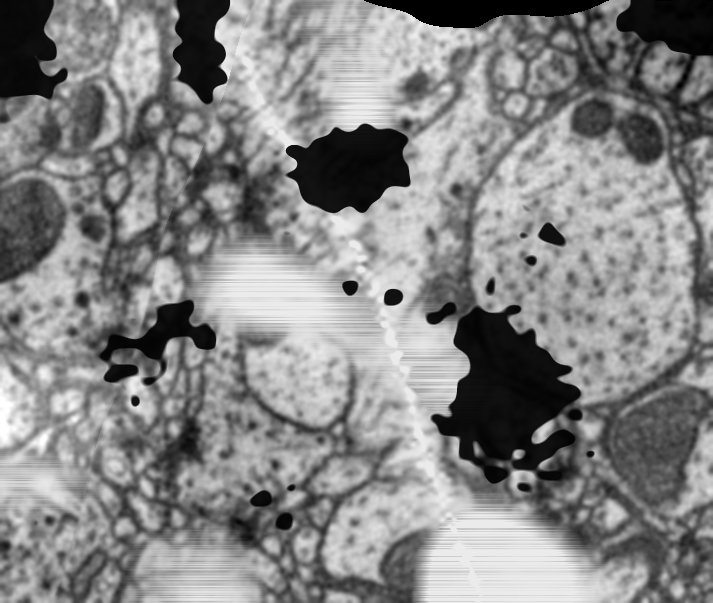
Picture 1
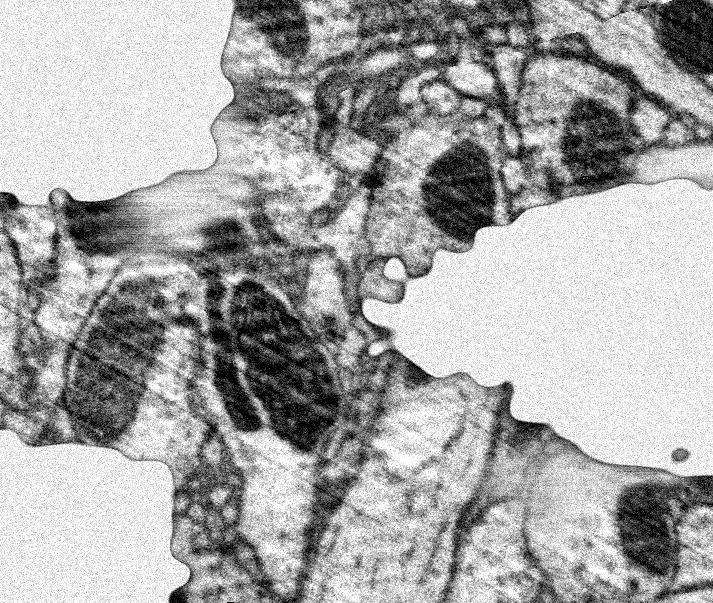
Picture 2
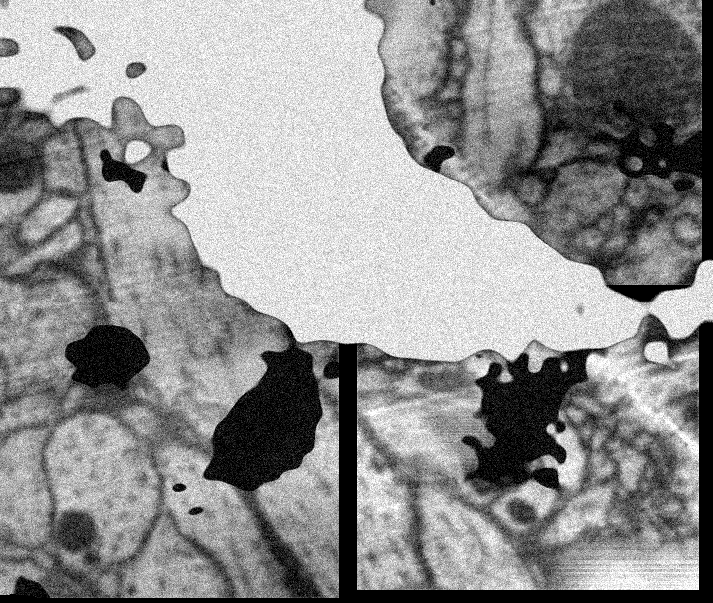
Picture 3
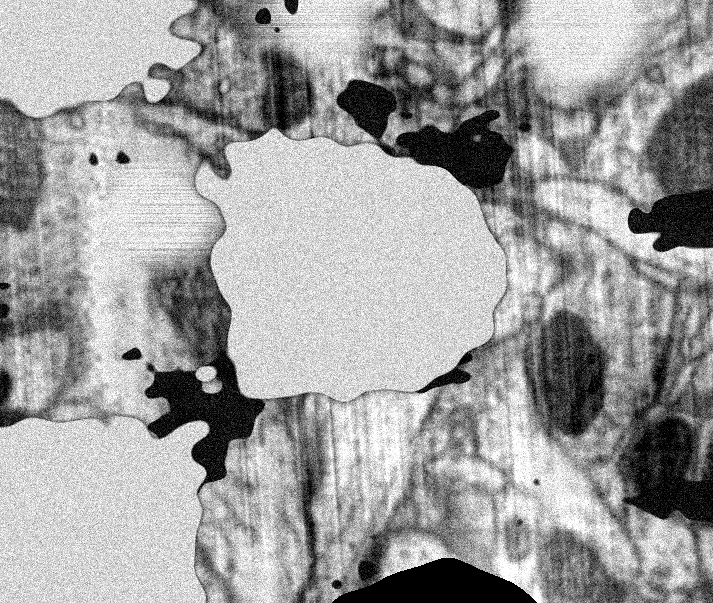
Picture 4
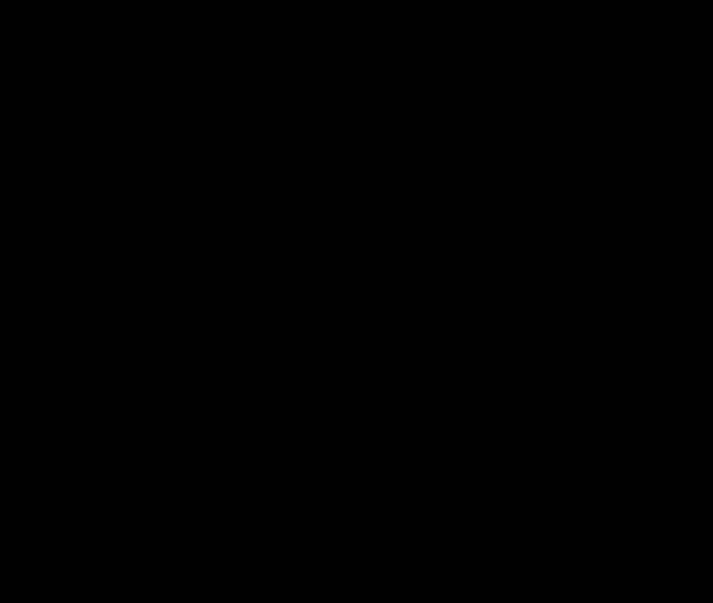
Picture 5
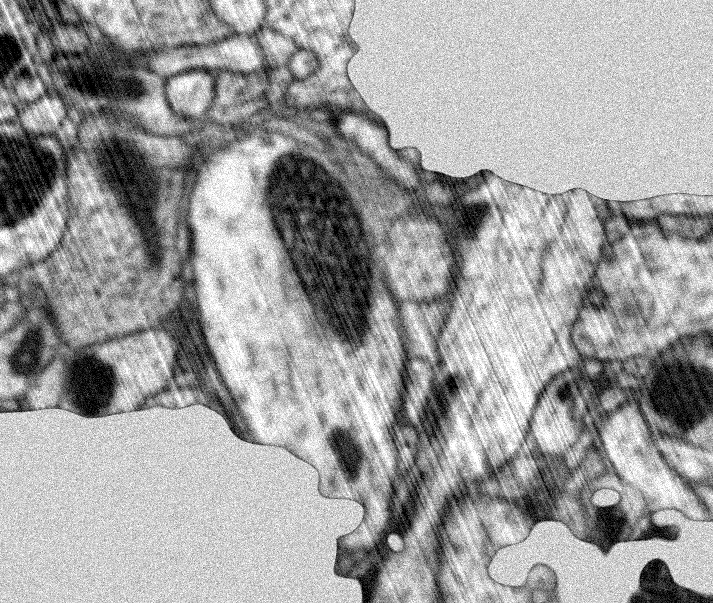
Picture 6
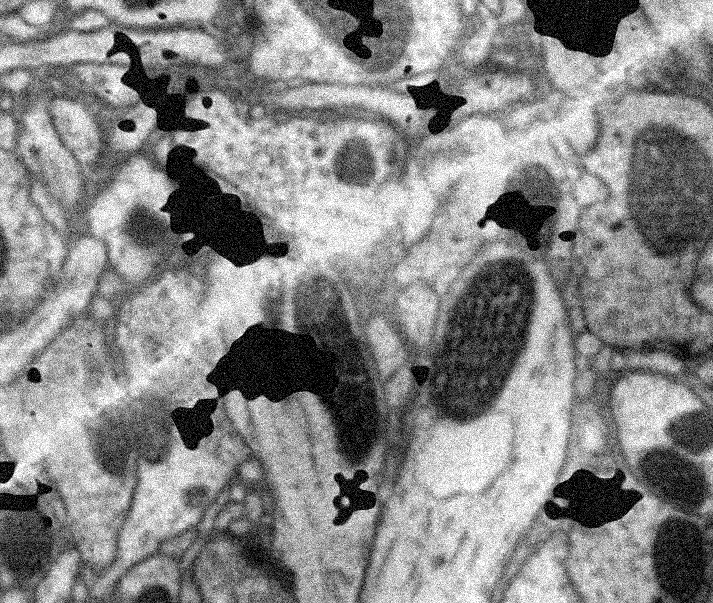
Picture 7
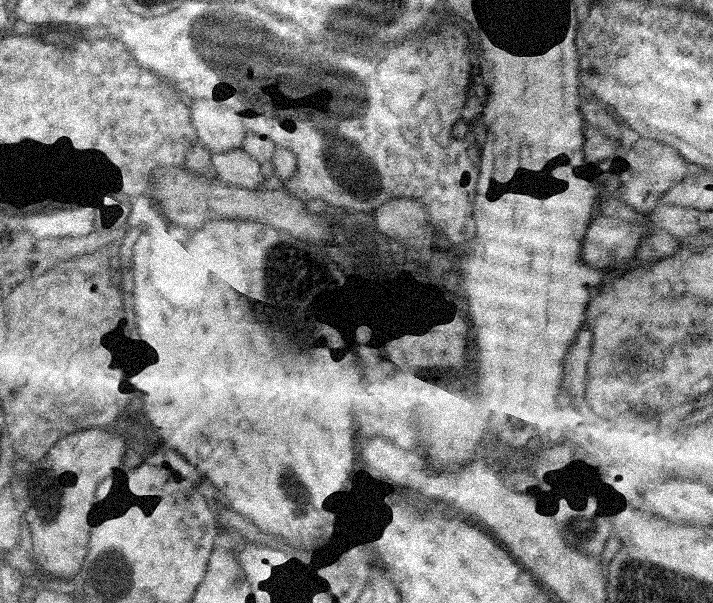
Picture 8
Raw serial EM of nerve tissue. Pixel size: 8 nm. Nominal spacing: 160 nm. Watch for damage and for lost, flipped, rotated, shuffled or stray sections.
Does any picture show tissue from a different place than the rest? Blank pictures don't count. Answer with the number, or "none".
1

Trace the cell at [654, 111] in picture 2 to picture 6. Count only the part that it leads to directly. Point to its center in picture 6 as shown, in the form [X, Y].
[42, 117]

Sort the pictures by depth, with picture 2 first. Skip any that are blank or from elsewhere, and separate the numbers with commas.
2, 7, 4, 6, 8, 3

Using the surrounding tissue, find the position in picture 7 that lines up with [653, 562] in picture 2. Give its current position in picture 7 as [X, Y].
[699, 600]

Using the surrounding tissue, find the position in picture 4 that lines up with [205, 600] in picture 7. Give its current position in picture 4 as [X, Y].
[480, 551]

